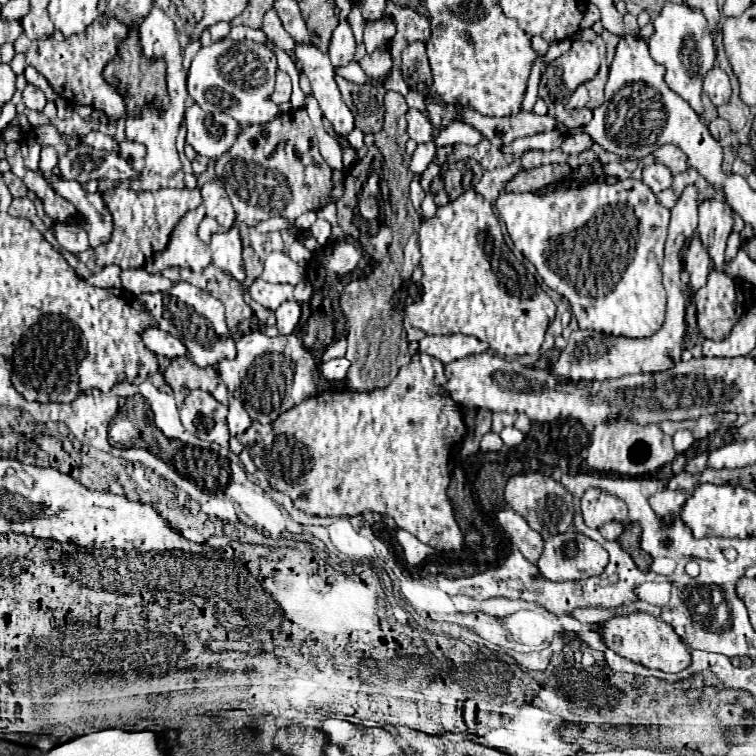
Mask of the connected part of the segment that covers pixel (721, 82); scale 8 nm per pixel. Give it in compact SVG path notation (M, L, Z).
M715 65L707 77L705 77L705 83L703 83L703 91L709 95L709 99L713 101L713 105L725 105L729 103L731 99L731 83L729 83L729 77L727 73Z

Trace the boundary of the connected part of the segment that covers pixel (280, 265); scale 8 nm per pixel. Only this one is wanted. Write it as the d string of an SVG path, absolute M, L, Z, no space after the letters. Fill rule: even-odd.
M271 253L265 259L265 269L261 273L263 281L297 285L301 277L303 277L303 269L297 263L293 263L287 253Z

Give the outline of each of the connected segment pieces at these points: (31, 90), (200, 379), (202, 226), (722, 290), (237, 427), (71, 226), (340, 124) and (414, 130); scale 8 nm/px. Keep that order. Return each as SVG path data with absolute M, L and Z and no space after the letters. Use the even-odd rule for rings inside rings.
M29 85L23 89L23 103L33 109L33 111L43 111L45 107L45 95L41 93L41 89L37 89L35 85Z
M189 357L173 359L165 371L165 381L173 391L179 389L203 389L213 393L219 385L219 373L215 367L197 367Z
M202 220L198 227L198 235L199 238L205 242L209 243L211 240L211 237L214 233L221 230L221 226L217 223L215 220ZM210 235L210 240L204 240L203 236Z
M711 269L707 285L695 293L697 327L705 339L723 341L739 321L737 283L723 271Z
M229 397L229 415L227 415L227 423L229 423L229 431L231 431L233 437L245 433L245 431L249 429L249 425L251 425L251 419L249 419L245 407L243 407L241 401L235 399L235 397Z
M75 221L75 223L55 223L53 225L53 235L57 239L57 243L71 251L71 253L81 253L89 247L89 241L87 241L87 233L85 229Z
M297 45L295 55L297 67L305 71L311 81L311 89L319 101L323 117L333 125L339 135L349 135L355 127L355 117L341 99L329 55L313 45Z
M409 109L407 113L407 121L409 121L409 137L415 141L415 143L427 143L433 139L433 129L429 125L429 121L425 119L425 115L417 109Z

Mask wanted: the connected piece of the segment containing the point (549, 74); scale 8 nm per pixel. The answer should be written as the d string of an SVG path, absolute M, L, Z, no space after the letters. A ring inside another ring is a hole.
M597 37L595 41L573 41L571 49L567 53L563 53L561 57L557 57L545 71L545 75L541 77L541 85L539 85L539 97L545 99L547 107L549 107L549 115L553 119L557 119L565 129L575 129L575 127L583 127L591 121L591 111L589 109L577 109L577 111L567 111L565 103L569 101L571 93L585 81L593 79L597 75L597 69L601 67L605 59L605 43L601 37Z

